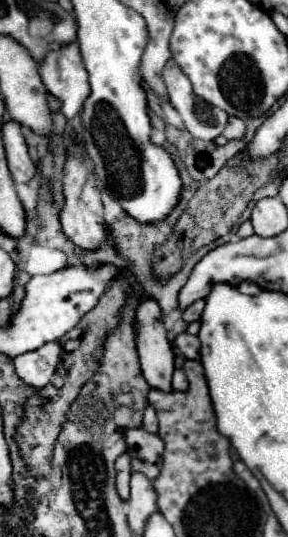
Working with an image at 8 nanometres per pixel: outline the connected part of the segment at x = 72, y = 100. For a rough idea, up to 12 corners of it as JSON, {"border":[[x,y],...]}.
{"border":[[79,45],[49,51],[39,65],[63,117],[81,111],[89,91]]}

